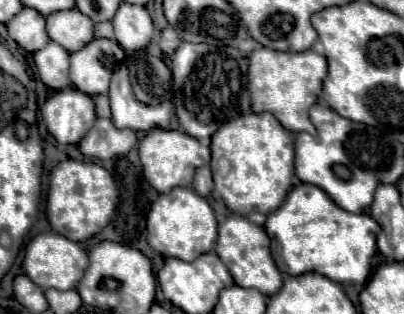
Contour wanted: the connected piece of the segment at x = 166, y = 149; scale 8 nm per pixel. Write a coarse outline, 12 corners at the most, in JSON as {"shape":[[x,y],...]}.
{"shape":[[152,129],[140,141],[144,177],[158,193],[186,187],[204,165],[200,141]]}

